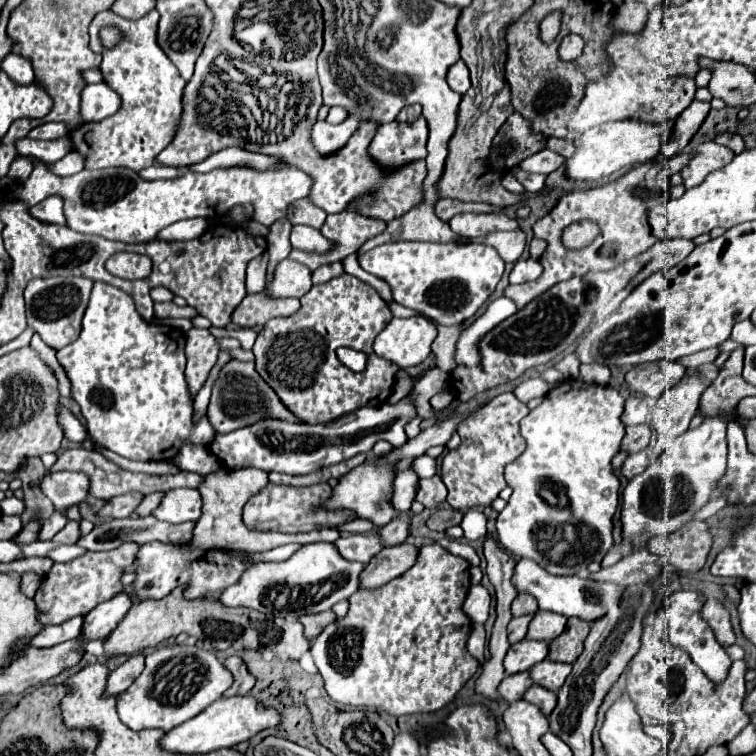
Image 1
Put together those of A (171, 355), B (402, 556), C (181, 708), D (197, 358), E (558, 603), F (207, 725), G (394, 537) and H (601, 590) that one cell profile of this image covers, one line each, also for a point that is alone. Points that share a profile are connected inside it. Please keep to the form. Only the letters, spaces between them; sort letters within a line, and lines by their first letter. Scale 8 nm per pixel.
A
B
C
D
E H
F
G

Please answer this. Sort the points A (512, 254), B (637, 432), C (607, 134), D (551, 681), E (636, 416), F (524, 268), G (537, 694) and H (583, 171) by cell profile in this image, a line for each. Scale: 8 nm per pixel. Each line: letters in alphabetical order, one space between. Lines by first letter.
A
B
C H
D
E
F
G

